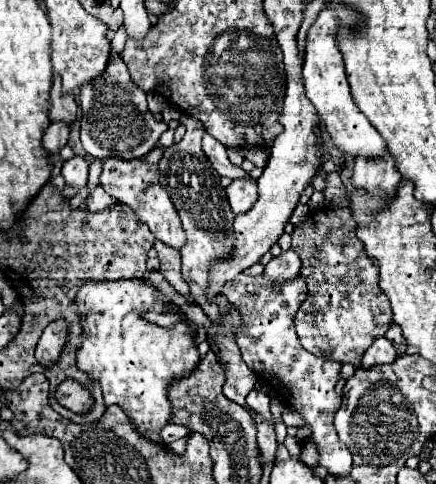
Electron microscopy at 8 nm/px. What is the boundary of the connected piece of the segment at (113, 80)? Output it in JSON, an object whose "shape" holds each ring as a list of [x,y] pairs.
{"shape":[[[110,55],[104,73],[96,79],[108,81],[102,85],[98,97],[90,99],[90,83],[82,85],[80,89],[80,107],[82,107],[82,129],[80,141],[88,155],[106,159],[106,157],[120,157],[120,159],[140,159],[148,155],[156,145],[160,135],[168,129],[164,121],[156,121],[154,115],[146,107],[146,93],[138,89],[132,81],[130,71],[120,55]]]}

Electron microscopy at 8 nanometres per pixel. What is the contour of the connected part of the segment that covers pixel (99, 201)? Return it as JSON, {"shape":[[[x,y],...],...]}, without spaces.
{"shape":[[[100,185],[92,191],[92,195],[88,197],[86,205],[88,205],[88,211],[104,211],[106,207],[110,207],[114,201],[114,197],[110,197]]]}

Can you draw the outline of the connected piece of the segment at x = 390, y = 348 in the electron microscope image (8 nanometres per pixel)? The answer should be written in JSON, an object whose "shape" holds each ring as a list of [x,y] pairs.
{"shape":[[[380,337],[374,341],[374,345],[364,353],[362,357],[362,367],[364,369],[370,369],[374,365],[382,365],[382,363],[388,363],[396,359],[396,349],[394,345],[386,339],[386,337]]]}

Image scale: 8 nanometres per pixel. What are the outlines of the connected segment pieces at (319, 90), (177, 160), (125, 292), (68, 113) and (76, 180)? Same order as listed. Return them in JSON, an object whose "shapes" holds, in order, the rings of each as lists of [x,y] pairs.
{"shapes":[[[[330,1],[326,7],[318,13],[316,21],[312,23],[312,29],[308,29],[306,35],[306,53],[304,53],[304,85],[306,85],[306,95],[318,109],[318,115],[322,123],[326,125],[326,131],[330,133],[332,141],[342,149],[344,153],[350,153],[354,157],[380,157],[386,153],[384,139],[376,131],[376,127],[356,109],[346,71],[344,61],[340,57],[340,49],[336,45],[336,33],[340,27],[346,29],[356,29],[360,27],[360,13],[356,9],[346,7],[346,5],[332,5]]],[[[182,113],[178,119],[182,127],[186,127],[186,135],[180,143],[172,145],[166,149],[164,157],[160,159],[160,183],[168,191],[180,219],[186,231],[186,245],[180,249],[182,253],[182,275],[186,283],[190,285],[194,301],[202,307],[202,311],[216,323],[220,323],[220,307],[216,305],[214,299],[206,299],[204,291],[208,289],[210,277],[208,269],[212,261],[226,259],[232,255],[234,249],[234,235],[232,235],[232,223],[234,223],[234,213],[228,205],[224,187],[220,185],[220,175],[208,165],[208,159],[204,157],[200,149],[200,137],[204,135],[204,127],[196,117]]],[[[132,277],[132,279],[118,279],[118,281],[102,281],[102,283],[86,283],[80,287],[76,295],[76,305],[86,307],[86,313],[80,317],[82,321],[82,347],[78,349],[78,369],[88,371],[92,379],[96,379],[104,393],[104,403],[118,405],[124,409],[132,425],[150,441],[160,443],[160,429],[170,421],[172,407],[168,401],[168,385],[174,377],[182,377],[190,373],[198,361],[198,345],[194,343],[196,329],[186,321],[180,319],[174,327],[166,329],[154,325],[144,319],[148,311],[164,313],[170,301],[154,287],[146,283],[146,277]]],[[[54,73],[54,85],[50,91],[50,99],[52,99],[52,109],[50,109],[50,119],[52,121],[68,121],[72,125],[72,121],[76,119],[76,101],[72,93],[62,93],[62,83],[60,83],[60,75]]],[[[74,155],[72,159],[64,161],[62,175],[64,175],[68,185],[72,185],[76,189],[82,189],[86,185],[86,181],[88,181],[88,163],[86,163],[86,159]]]]}

